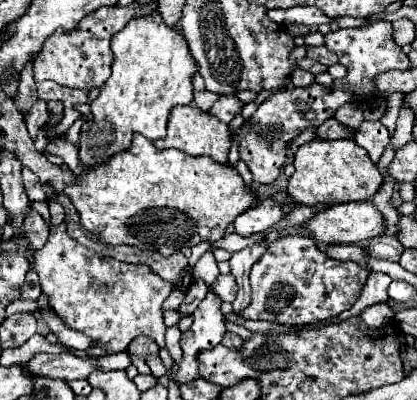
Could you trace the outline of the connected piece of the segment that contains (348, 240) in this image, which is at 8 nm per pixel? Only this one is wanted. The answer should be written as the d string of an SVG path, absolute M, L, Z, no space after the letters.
M346 202L326 206L324 210L316 212L310 220L304 222L306 232L314 242L324 244L362 244L374 236L382 234L382 214L376 210L372 202Z

